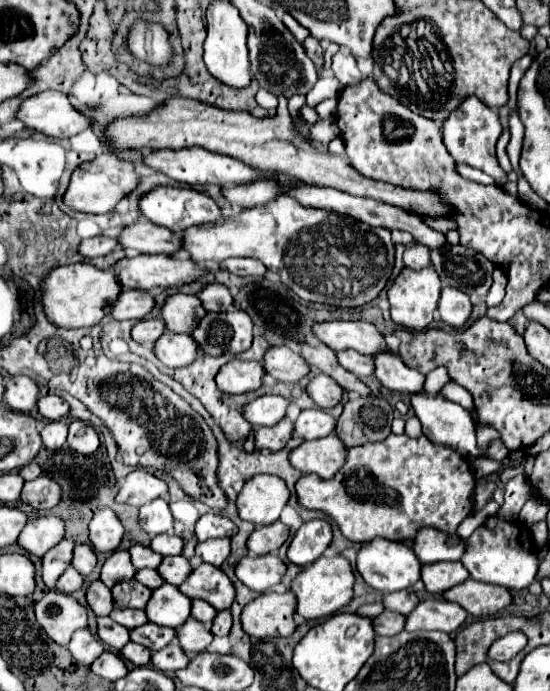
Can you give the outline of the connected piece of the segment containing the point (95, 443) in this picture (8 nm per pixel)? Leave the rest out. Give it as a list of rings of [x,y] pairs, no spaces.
[[[74,420],[70,422],[70,432],[68,432],[68,446],[84,456],[94,454],[100,448],[100,438],[98,432],[82,420]]]

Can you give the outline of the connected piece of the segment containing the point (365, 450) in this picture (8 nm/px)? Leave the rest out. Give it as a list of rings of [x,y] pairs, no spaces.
[[[390,434],[382,442],[368,442],[364,446],[350,448],[344,468],[340,468],[340,472],[336,472],[330,480],[316,474],[304,474],[296,482],[296,496],[300,506],[322,510],[332,516],[350,542],[364,544],[374,538],[410,542],[416,538],[416,532],[426,526],[454,534],[458,524],[472,512],[470,496],[474,492],[474,482],[476,480],[468,462],[464,462],[464,458],[460,458],[454,450],[448,450],[448,446],[436,446],[424,436],[410,438],[406,434]]]

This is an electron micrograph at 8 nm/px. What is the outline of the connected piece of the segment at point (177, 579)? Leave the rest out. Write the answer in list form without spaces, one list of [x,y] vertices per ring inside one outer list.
[[[178,554],[178,556],[164,558],[162,564],[158,566],[158,570],[160,570],[160,574],[166,582],[170,582],[174,586],[180,586],[192,574],[194,566],[182,554]]]

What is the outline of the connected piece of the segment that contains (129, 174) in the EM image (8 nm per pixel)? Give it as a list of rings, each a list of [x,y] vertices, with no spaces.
[[[104,152],[102,156],[80,164],[70,178],[70,186],[64,194],[64,202],[76,210],[76,212],[86,212],[86,214],[108,214],[116,208],[116,204],[126,198],[136,186],[140,184],[140,176],[136,172],[136,166],[132,162],[120,160],[112,152]]]

